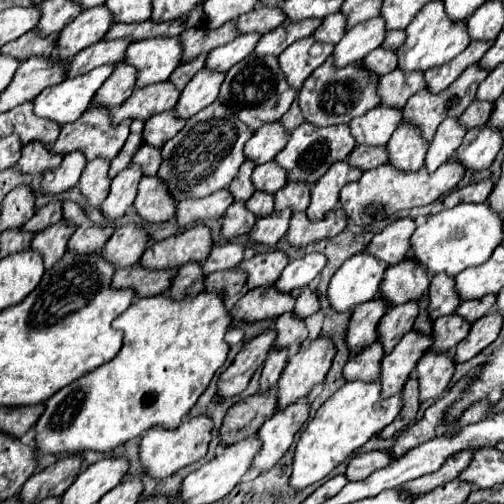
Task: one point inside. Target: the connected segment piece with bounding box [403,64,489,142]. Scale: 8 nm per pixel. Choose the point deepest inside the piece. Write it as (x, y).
(427, 110)

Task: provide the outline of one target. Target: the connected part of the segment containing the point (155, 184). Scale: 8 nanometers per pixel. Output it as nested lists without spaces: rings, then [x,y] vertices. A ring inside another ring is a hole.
[[[157,176],[141,178],[133,206],[145,222],[167,222],[175,216],[175,200]]]

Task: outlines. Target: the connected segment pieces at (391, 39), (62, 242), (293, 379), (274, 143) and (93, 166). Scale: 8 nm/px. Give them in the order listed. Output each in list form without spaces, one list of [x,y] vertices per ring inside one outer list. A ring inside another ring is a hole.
[[[393,30],[393,32],[387,32],[387,38],[385,38],[385,42],[383,42],[383,48],[389,48],[389,50],[397,50],[399,46],[401,46],[401,42],[405,42],[405,32],[397,32],[397,30]]]
[[[63,220],[59,224],[53,224],[45,228],[45,232],[37,232],[33,238],[33,248],[43,254],[45,268],[51,268],[67,250],[67,240],[73,234],[73,224],[65,224]]]
[[[329,336],[309,340],[299,348],[295,356],[289,358],[277,390],[279,390],[279,408],[295,402],[297,398],[311,392],[311,388],[325,380],[337,348]]]
[[[277,120],[277,122],[269,122],[265,126],[261,126],[255,136],[247,142],[245,146],[245,156],[249,160],[253,160],[255,164],[265,164],[269,160],[273,160],[277,156],[277,152],[281,152],[281,148],[285,148],[289,140],[289,132],[285,130],[285,126]]]
[[[89,160],[83,174],[81,174],[81,192],[87,198],[87,202],[91,206],[99,206],[107,194],[109,194],[109,186],[111,186],[111,178],[109,178],[109,160]]]

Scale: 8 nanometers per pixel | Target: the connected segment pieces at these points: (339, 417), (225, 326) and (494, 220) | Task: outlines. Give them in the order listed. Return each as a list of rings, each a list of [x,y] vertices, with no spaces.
[[[345,382],[315,414],[315,418],[303,430],[293,458],[291,488],[303,490],[321,478],[325,478],[335,466],[345,462],[357,448],[369,438],[377,436],[387,424],[391,424],[403,408],[403,396],[381,396],[379,382]]]
[[[201,292],[201,294],[195,294],[195,296],[185,296],[181,300],[173,300],[169,294],[161,294],[161,296],[151,296],[151,298],[137,298],[121,316],[117,316],[113,320],[113,326],[117,330],[123,330],[123,348],[119,350],[119,354],[109,362],[109,364],[103,364],[101,368],[95,368],[93,372],[87,372],[85,376],[81,376],[81,380],[75,380],[73,384],[61,388],[61,392],[57,392],[57,396],[49,398],[47,400],[47,406],[45,406],[45,412],[43,416],[39,418],[39,422],[35,424],[35,430],[37,430],[37,436],[35,436],[35,444],[37,444],[37,452],[43,452],[43,454],[83,454],[87,450],[97,450],[97,452],[107,452],[107,450],[113,450],[117,448],[119,444],[131,440],[131,438],[137,438],[141,436],[145,430],[149,430],[151,426],[165,426],[165,428],[177,428],[183,418],[189,414],[189,410],[195,406],[197,398],[205,392],[205,388],[209,386],[211,378],[215,376],[215,372],[225,364],[227,360],[227,354],[229,354],[229,344],[225,342],[225,334],[227,330],[231,328],[231,322],[233,322],[233,316],[231,312],[225,308],[225,300],[223,300],[223,292]]]
[[[487,202],[483,204],[457,204],[455,208],[441,210],[437,214],[429,214],[423,224],[417,226],[415,234],[411,236],[411,254],[413,260],[427,266],[429,274],[445,272],[449,276],[457,276],[465,268],[483,264],[493,250],[501,244],[503,214],[497,214],[489,208]]]

